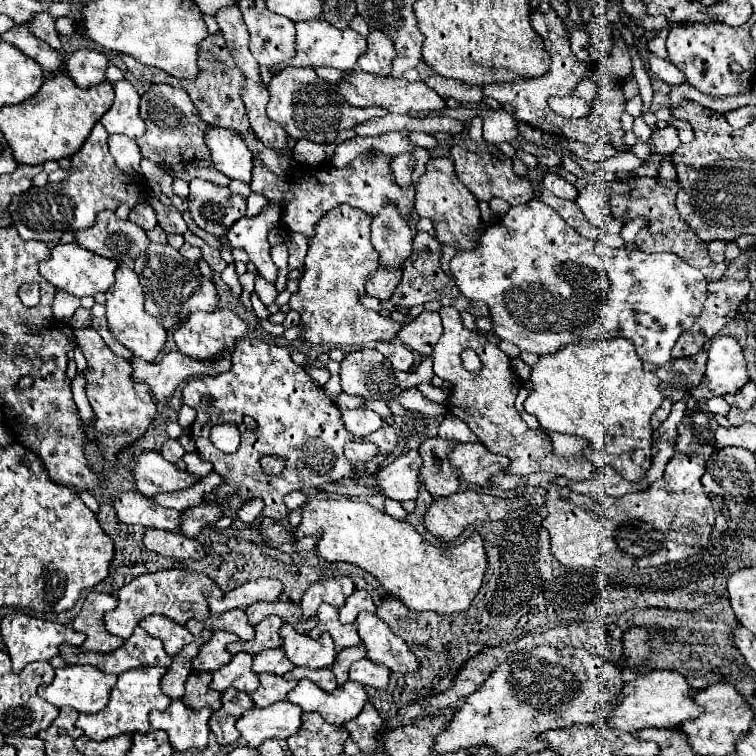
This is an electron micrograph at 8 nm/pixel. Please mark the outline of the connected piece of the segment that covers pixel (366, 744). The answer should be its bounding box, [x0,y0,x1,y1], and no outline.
[344,704,382,754]

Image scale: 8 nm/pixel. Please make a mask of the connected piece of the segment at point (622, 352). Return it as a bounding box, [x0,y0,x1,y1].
[524,338,664,482]

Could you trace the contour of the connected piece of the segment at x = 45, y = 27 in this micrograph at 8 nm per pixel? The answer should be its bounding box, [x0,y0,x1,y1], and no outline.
[30,12,64,54]

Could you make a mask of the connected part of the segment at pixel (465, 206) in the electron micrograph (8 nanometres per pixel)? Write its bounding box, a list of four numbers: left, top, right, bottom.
[414,158,480,250]

